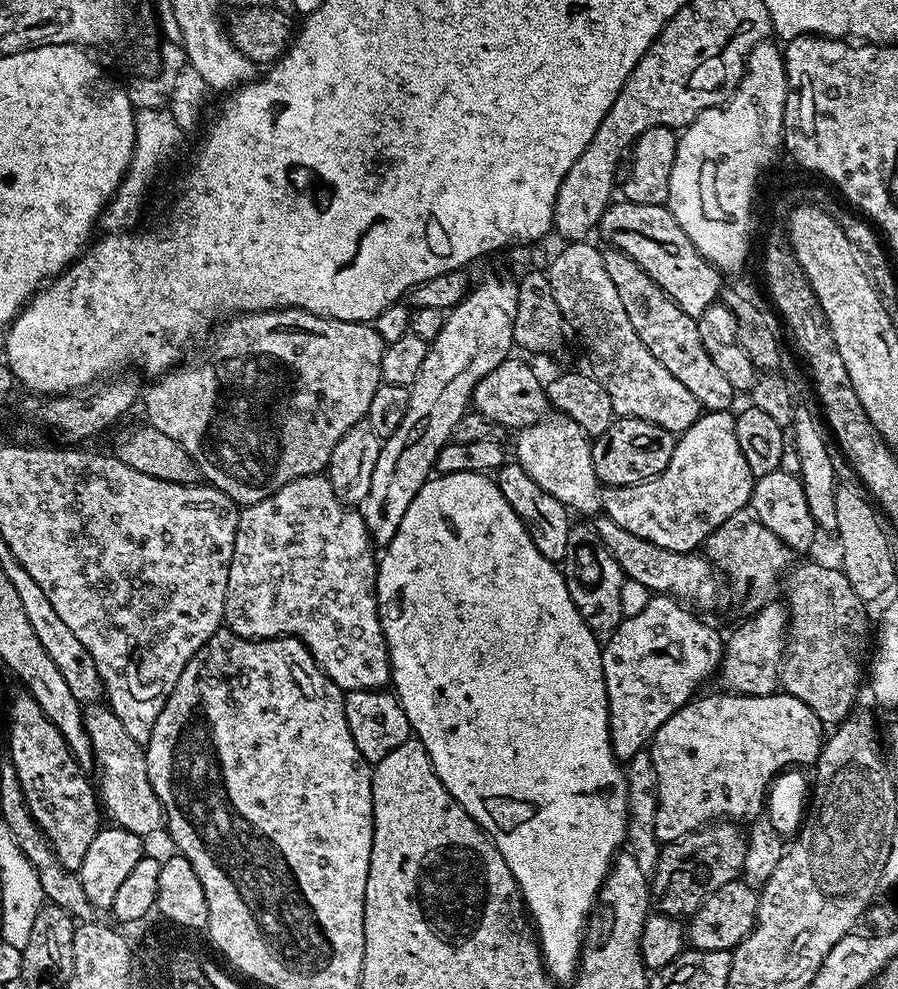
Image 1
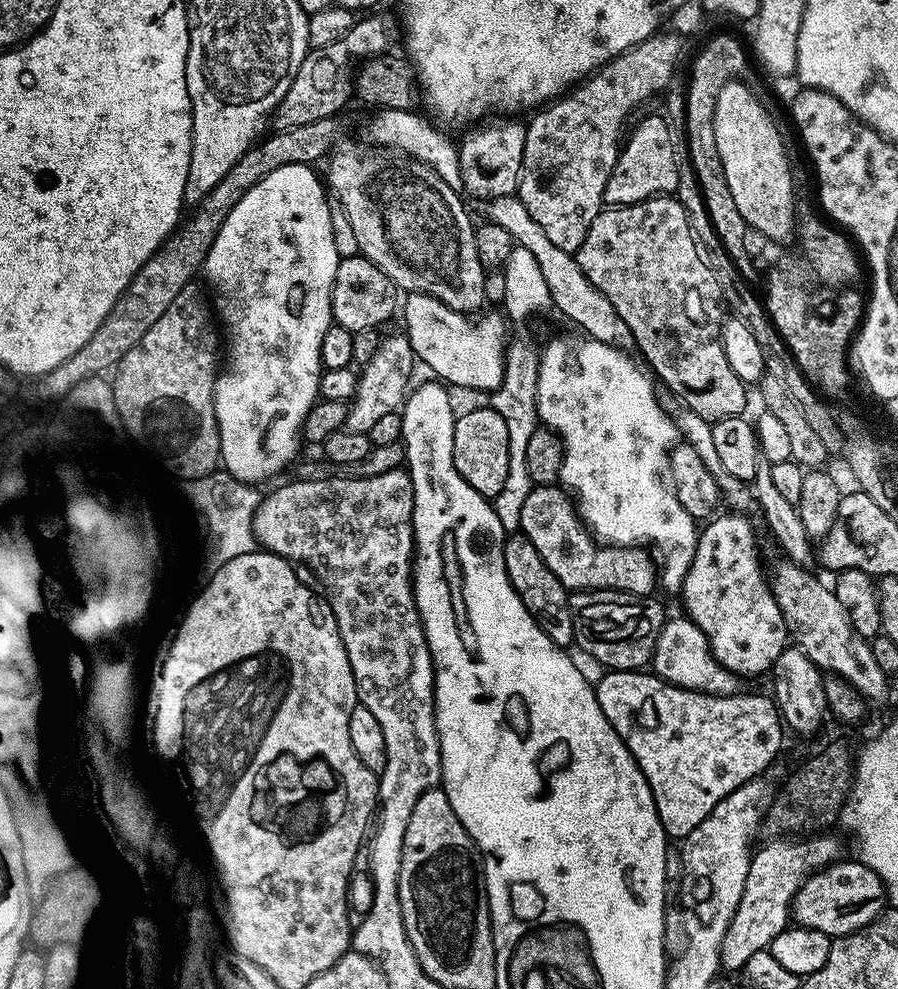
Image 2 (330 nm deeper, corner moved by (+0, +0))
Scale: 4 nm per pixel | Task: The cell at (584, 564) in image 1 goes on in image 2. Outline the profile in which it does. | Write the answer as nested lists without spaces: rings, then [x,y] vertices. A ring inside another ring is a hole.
[[[573,591],[570,596],[576,638],[575,647],[580,647],[588,656],[593,656],[603,667],[617,672],[631,672],[651,665],[658,636],[664,625],[666,613],[662,605],[652,596],[635,596],[629,592]]]

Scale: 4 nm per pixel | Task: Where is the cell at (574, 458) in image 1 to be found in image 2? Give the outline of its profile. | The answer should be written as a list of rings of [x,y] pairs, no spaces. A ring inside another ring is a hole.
[[[375,146],[363,147],[341,147],[333,151],[327,161],[328,180],[326,176],[326,184],[335,203],[338,208],[340,203],[340,208],[344,211],[341,212],[343,219],[350,222],[354,238],[358,238],[360,255],[374,262],[374,266],[378,266],[382,274],[396,283],[401,293],[425,292],[459,312],[479,313],[483,309],[480,307],[485,307],[486,304],[486,270],[478,258],[476,228],[460,201],[461,193],[446,186],[446,182],[442,182],[442,178],[438,178],[438,174],[434,174],[430,166],[418,162],[413,156],[403,156],[400,152],[381,150]]]

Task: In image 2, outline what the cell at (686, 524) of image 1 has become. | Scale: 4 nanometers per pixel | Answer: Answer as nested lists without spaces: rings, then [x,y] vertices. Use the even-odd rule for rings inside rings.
[[[550,484],[532,487],[522,507],[519,531],[538,550],[538,554],[542,554],[546,566],[554,570],[554,576],[566,589],[629,592],[635,596],[652,596],[657,591],[657,561],[643,547],[598,546],[580,519],[573,497],[563,487]]]

